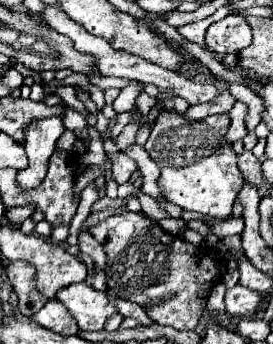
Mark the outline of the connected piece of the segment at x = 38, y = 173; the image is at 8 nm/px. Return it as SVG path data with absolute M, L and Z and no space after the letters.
M60 117L34 121L26 127L24 147L26 147L30 165L28 169L20 171L16 177L22 191L30 191L44 181L46 171L48 171L48 161L54 155L54 145L62 133L64 133L64 125Z

